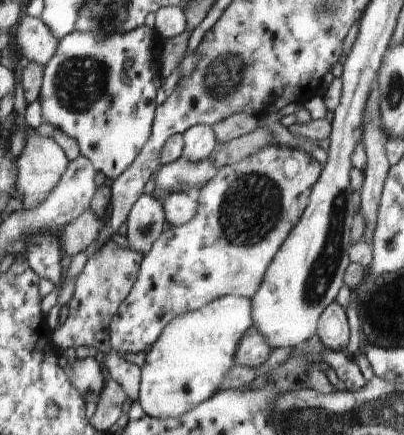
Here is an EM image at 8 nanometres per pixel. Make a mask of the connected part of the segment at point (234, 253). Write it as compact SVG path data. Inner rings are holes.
M278 144L267 145L258 153L217 170L201 187L192 219L184 225L162 230L143 256L136 283L113 317L112 345L125 354L147 352L175 317L228 294L251 298L268 264L309 205L309 195L320 174L321 165L308 152Z

